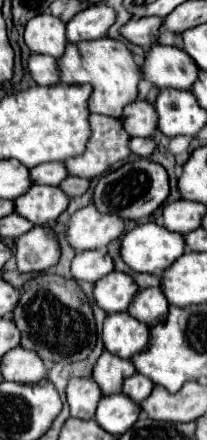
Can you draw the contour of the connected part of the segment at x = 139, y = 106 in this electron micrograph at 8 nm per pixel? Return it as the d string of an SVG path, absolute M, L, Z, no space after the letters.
M136 100L124 108L122 124L130 136L148 138L158 128L156 108L146 100Z

